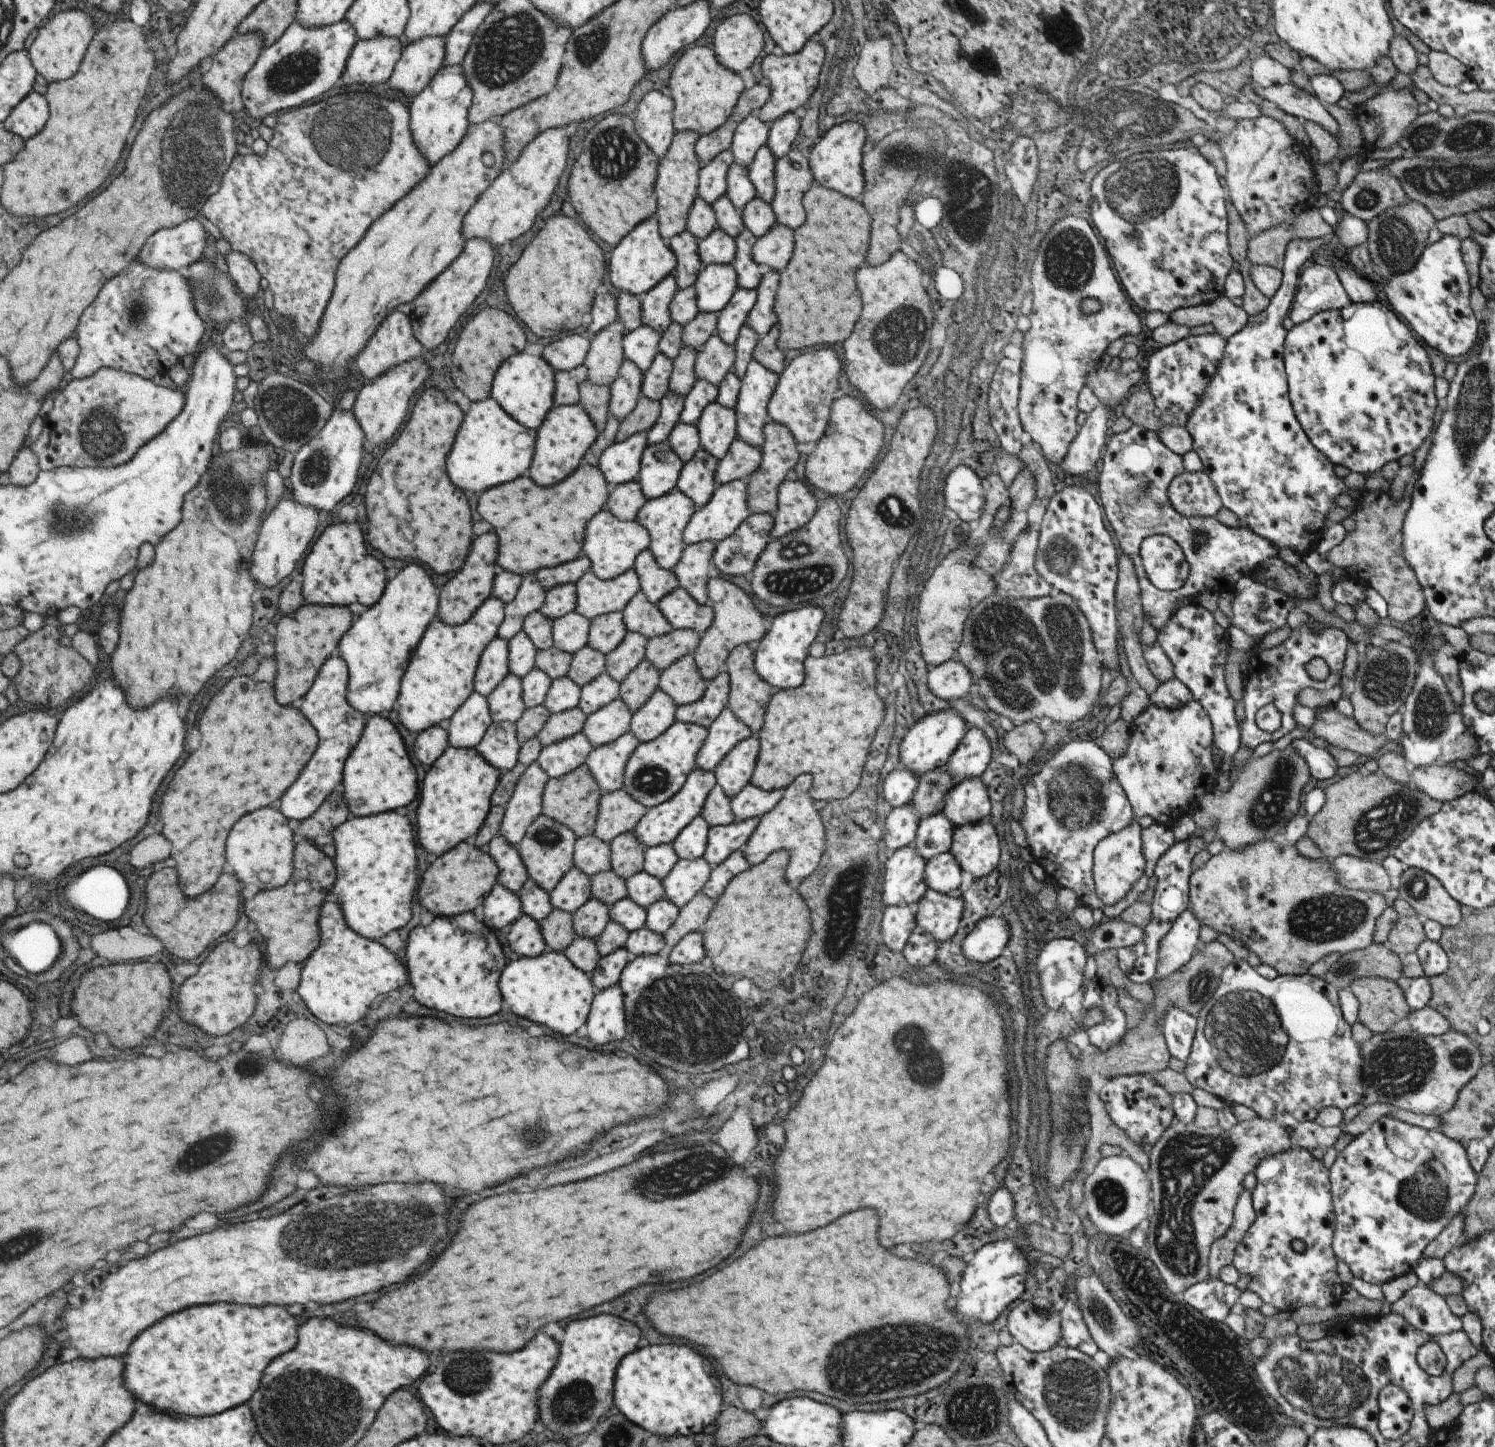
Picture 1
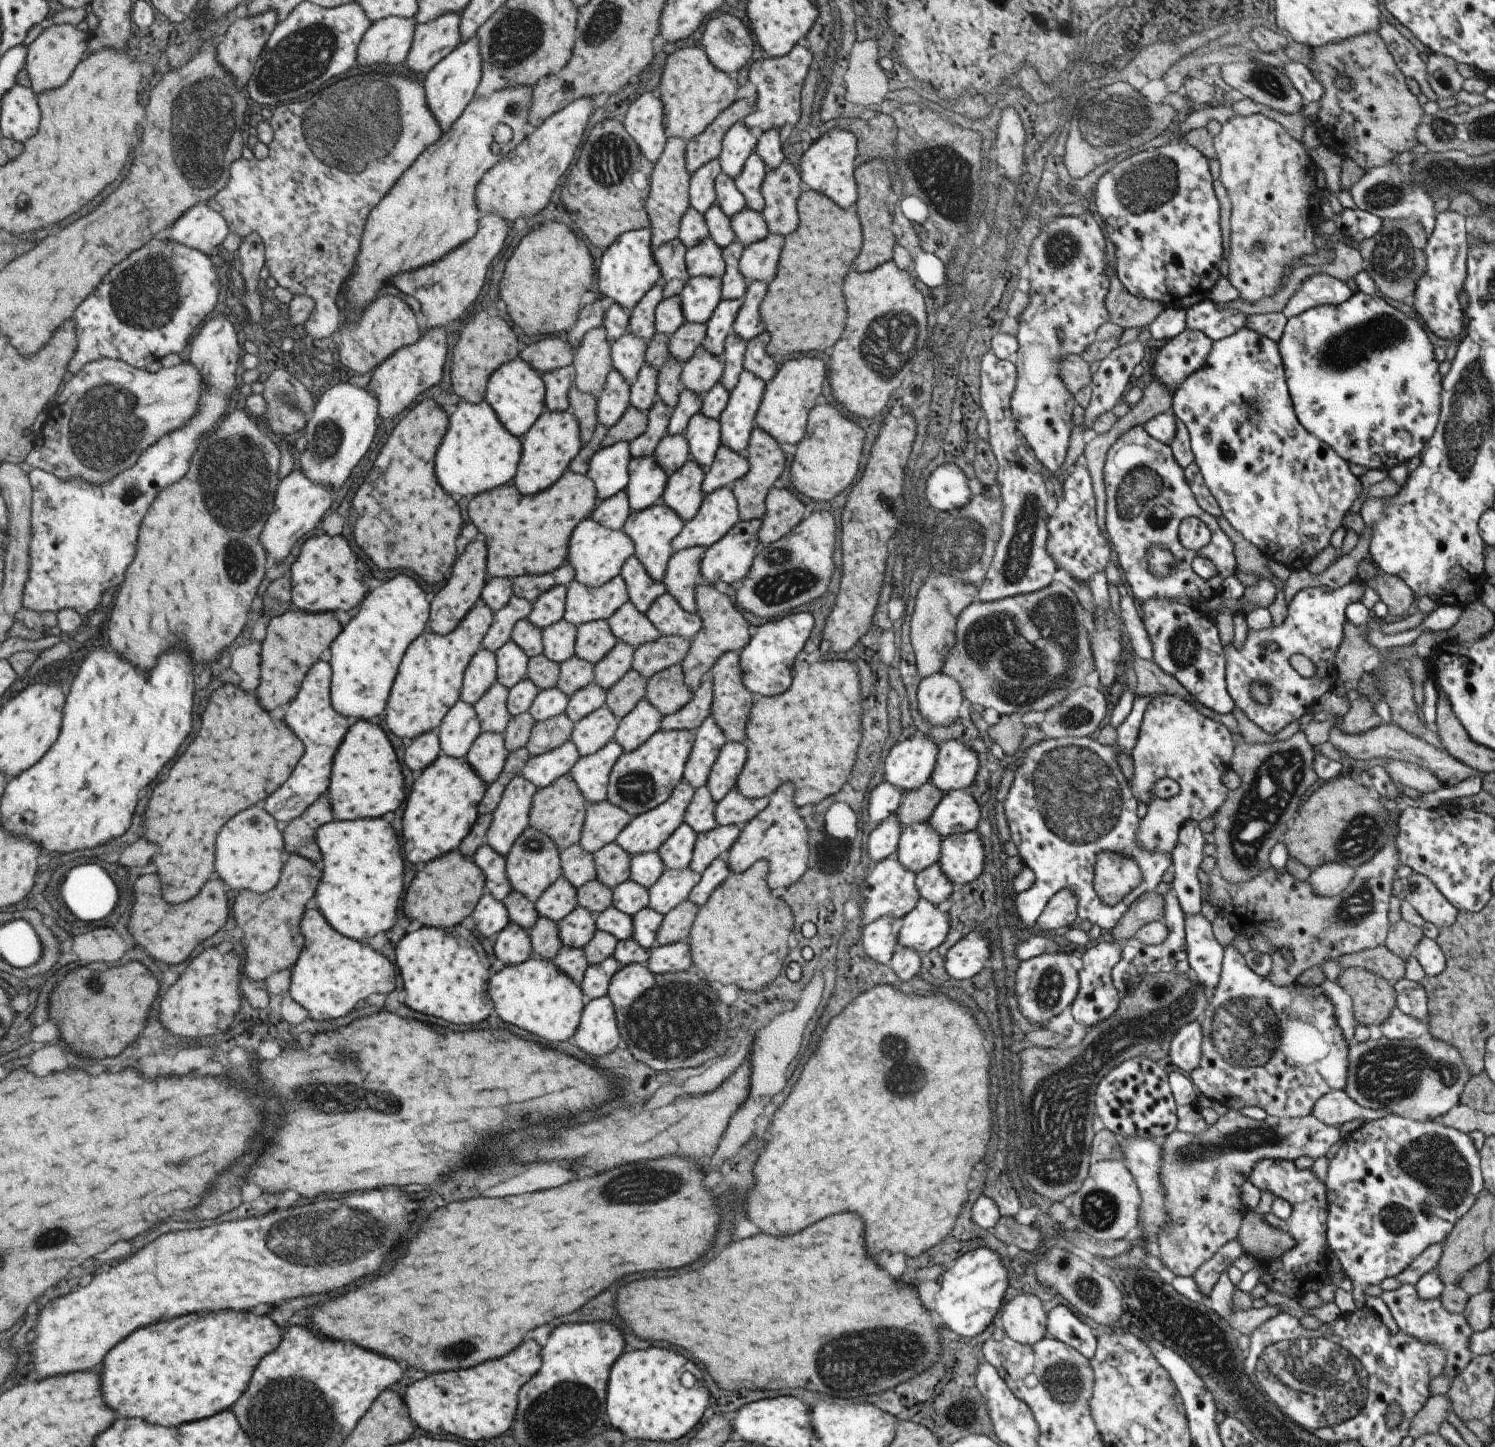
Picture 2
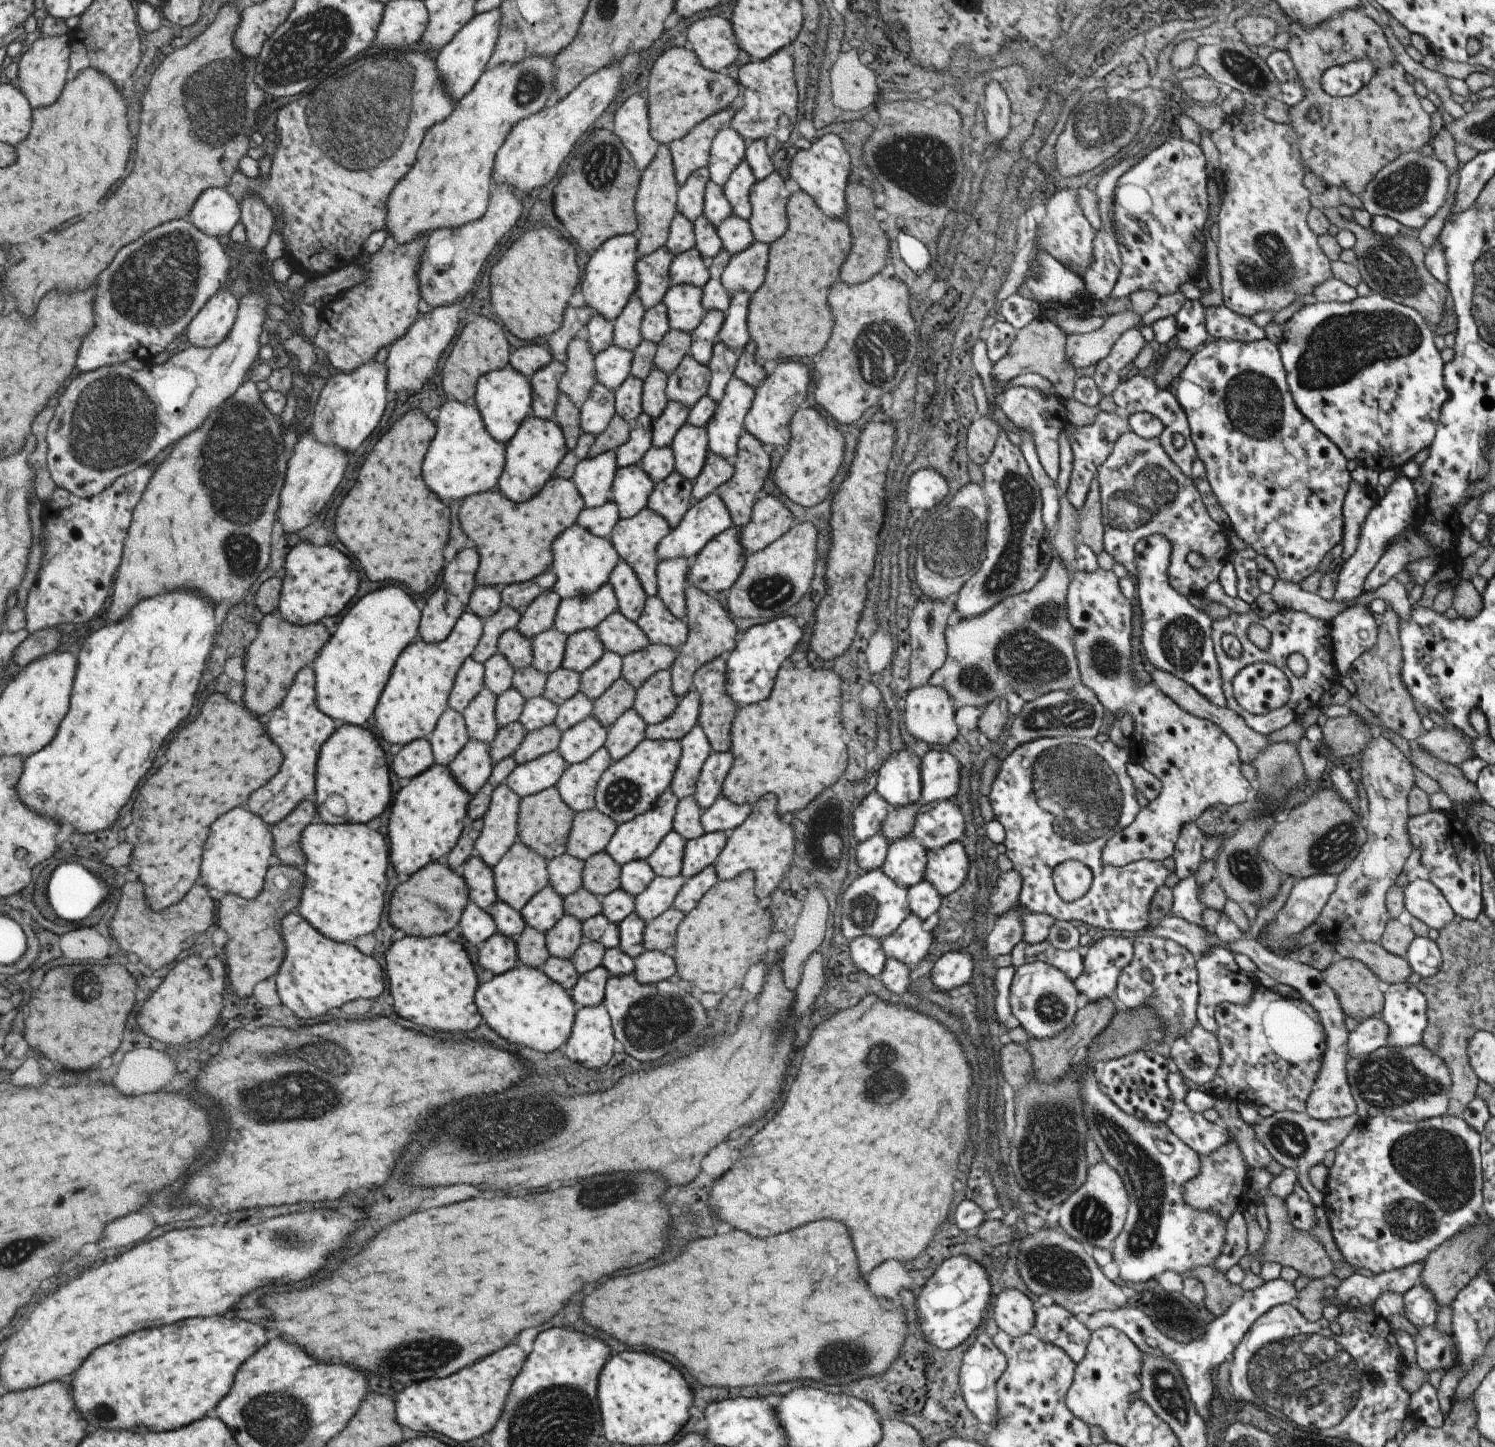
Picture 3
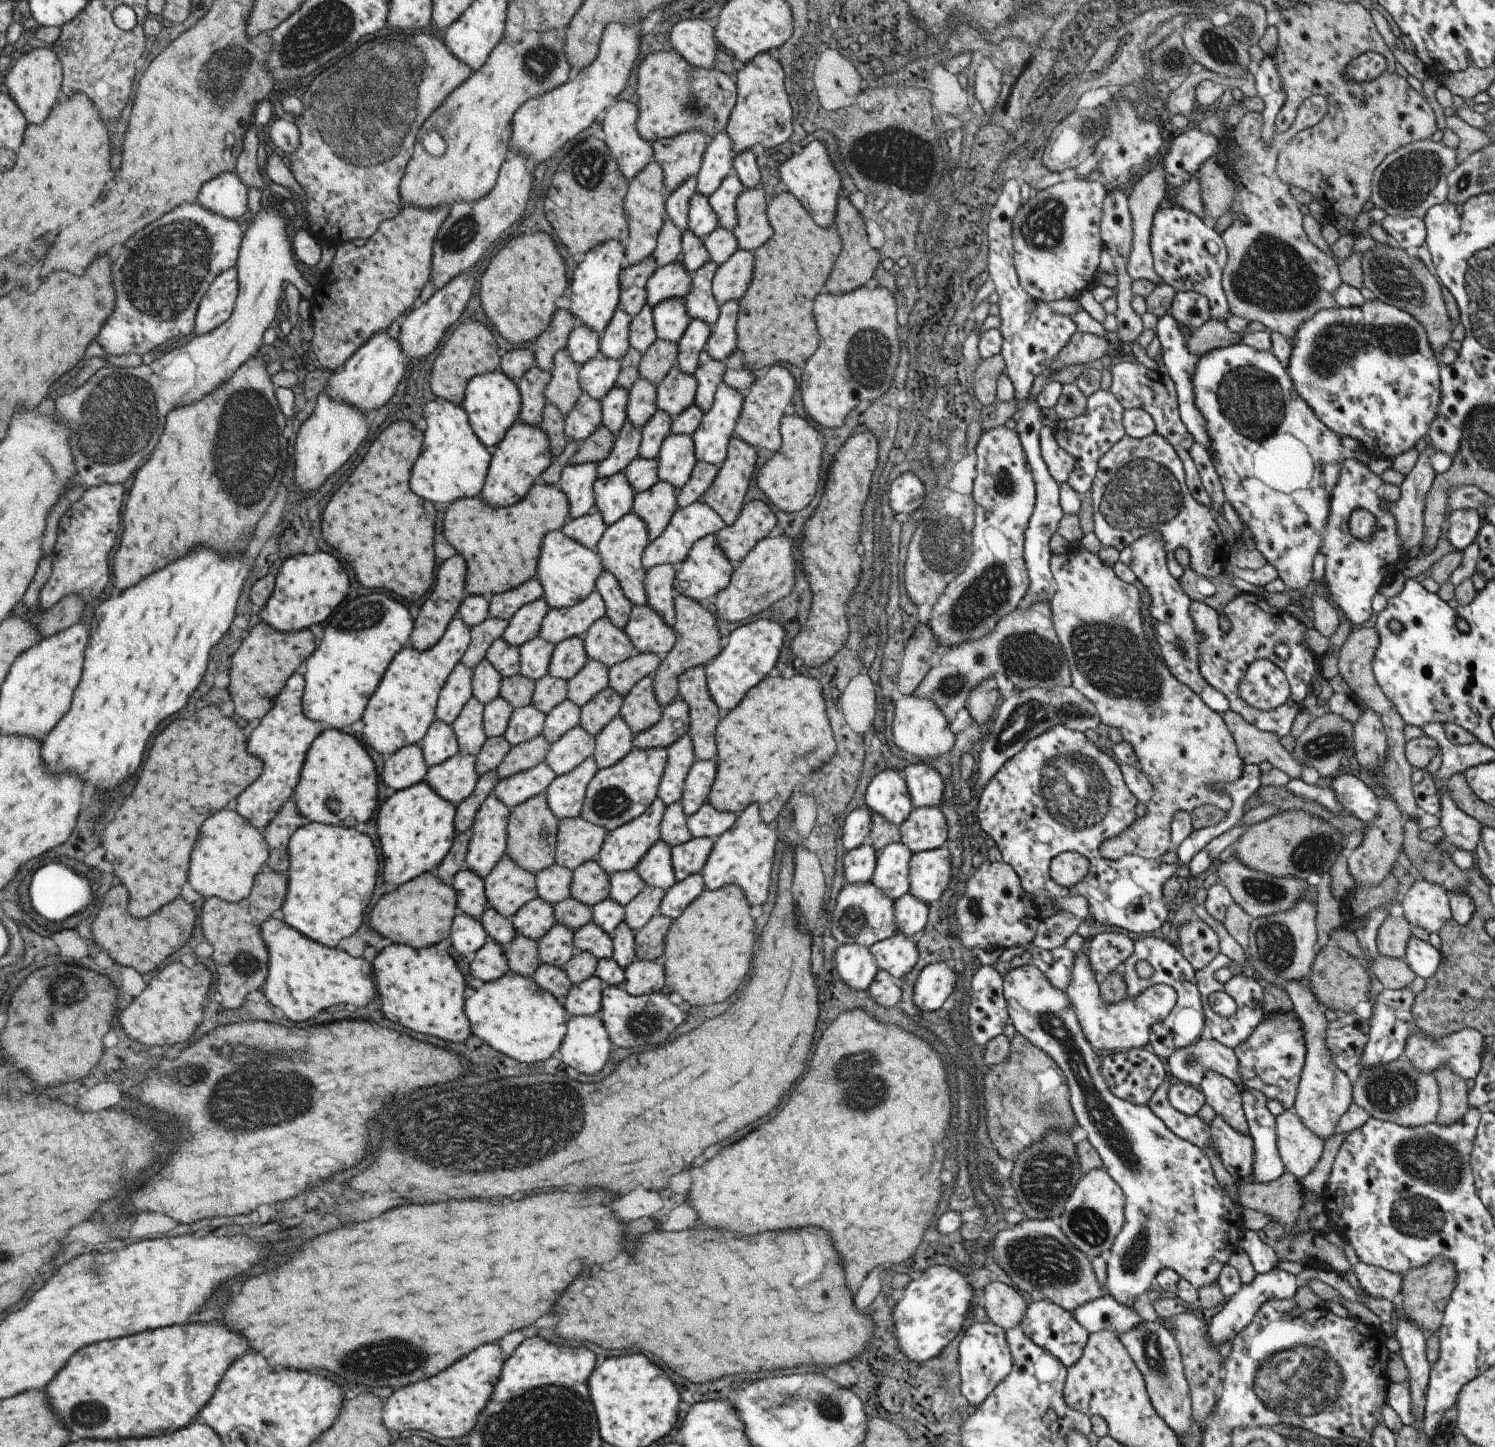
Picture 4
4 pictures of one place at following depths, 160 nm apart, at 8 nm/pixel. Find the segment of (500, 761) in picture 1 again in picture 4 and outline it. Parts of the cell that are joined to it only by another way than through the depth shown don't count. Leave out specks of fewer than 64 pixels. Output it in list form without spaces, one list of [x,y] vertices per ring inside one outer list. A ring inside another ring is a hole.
[[[458,750],[451,758],[428,767],[424,781],[441,798],[458,805],[473,792],[479,778],[474,756]]]

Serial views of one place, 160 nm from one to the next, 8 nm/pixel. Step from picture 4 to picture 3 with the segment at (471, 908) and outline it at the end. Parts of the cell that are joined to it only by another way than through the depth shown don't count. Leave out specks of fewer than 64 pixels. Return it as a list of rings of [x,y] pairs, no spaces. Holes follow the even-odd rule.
[[[473,854],[465,861],[459,874],[465,879],[468,900],[487,911],[497,900],[492,868],[476,854]]]

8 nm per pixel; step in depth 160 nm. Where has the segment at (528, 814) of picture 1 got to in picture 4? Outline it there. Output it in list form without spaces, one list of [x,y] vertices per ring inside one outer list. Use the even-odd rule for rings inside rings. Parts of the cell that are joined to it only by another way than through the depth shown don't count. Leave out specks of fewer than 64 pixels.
[[[489,793],[469,828],[472,834],[464,858],[465,868],[482,879],[504,855],[509,813],[510,809]]]

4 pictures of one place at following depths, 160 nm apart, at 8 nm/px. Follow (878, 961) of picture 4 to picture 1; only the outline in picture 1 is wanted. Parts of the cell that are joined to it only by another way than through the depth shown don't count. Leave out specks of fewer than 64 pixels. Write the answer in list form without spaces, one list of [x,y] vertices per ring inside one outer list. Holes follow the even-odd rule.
[[[927,889],[917,903],[916,930],[928,932],[938,944],[955,934],[964,909],[961,897]]]

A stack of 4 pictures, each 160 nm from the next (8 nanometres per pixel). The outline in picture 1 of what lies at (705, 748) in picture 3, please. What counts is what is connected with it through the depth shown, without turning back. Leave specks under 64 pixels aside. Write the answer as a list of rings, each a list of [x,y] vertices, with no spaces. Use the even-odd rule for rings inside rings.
[[[726,706],[706,729],[705,740],[696,754],[696,767],[706,771],[713,771],[716,764],[738,742],[756,736]]]

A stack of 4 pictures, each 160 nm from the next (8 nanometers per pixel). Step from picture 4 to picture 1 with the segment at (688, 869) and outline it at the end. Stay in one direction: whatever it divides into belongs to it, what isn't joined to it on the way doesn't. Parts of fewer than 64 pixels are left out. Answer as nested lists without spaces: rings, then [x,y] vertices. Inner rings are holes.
[[[759,818],[733,821],[726,825],[713,825],[707,833],[707,846],[702,857],[711,867],[723,862],[731,852],[741,850],[749,835],[757,826]]]

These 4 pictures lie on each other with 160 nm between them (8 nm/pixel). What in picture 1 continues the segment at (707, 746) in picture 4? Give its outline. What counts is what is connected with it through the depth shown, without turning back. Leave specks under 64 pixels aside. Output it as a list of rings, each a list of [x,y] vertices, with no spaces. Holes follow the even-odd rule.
[[[742,644],[730,650],[726,661],[722,666],[722,671],[728,674],[730,680],[730,689],[728,692],[728,701],[726,707],[731,710],[734,717],[737,717],[752,732],[759,730],[763,724],[763,714],[765,714],[765,706],[769,702],[770,696],[774,690],[765,680],[761,680],[754,669],[754,649],[753,645]]]

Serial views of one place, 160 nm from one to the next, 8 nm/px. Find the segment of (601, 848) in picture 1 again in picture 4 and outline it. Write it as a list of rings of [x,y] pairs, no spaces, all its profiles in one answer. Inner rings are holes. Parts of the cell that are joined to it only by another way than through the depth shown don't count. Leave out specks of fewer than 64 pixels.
[[[553,863],[534,874],[536,896],[551,906],[570,896],[572,871]]]

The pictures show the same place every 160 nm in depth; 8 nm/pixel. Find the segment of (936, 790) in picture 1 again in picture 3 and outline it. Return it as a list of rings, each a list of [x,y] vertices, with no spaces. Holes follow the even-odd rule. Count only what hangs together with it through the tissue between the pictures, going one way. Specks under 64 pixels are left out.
[[[919,798],[915,803],[889,808],[880,826],[880,833],[888,842],[909,835],[914,825],[915,815],[923,803]]]

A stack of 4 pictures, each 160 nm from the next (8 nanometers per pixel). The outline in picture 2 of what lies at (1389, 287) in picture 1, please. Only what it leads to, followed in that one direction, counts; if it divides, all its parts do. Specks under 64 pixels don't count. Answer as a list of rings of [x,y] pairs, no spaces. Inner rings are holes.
[[[1445,210],[1437,214],[1435,225],[1426,239],[1423,255],[1425,256],[1425,274],[1415,284],[1410,304],[1417,316],[1425,322],[1425,326],[1443,340],[1453,340],[1463,329],[1463,311],[1457,296],[1463,288],[1465,278],[1466,231],[1465,216]]]

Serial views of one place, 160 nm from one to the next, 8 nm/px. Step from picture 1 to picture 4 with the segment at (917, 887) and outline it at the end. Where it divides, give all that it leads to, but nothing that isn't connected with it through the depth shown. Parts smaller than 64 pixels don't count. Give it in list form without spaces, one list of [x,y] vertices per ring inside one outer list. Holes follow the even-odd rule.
[[[872,882],[845,883],[835,896],[835,906],[829,913],[828,923],[832,937],[843,945],[863,945],[870,947],[875,941],[889,938],[896,930],[894,901],[877,890]]]

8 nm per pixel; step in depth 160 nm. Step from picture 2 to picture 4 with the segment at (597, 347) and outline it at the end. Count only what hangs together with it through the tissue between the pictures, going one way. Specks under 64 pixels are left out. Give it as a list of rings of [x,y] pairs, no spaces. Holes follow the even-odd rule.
[[[563,347],[555,352],[552,358],[549,382],[545,385],[543,394],[547,403],[554,404],[565,416],[582,393],[578,383],[578,365]]]

